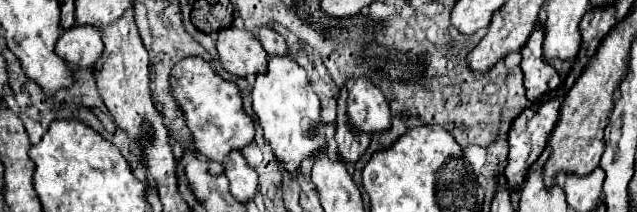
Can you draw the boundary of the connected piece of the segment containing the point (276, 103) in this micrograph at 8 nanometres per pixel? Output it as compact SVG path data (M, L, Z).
M261 26L255 34L263 44L263 48L267 50L267 54L285 54L285 56L269 56L267 70L257 74L255 78L251 98L265 140L271 144L275 156L283 162L283 166L289 172L295 172L299 170L303 158L313 156L317 150L327 146L325 124L319 116L319 98L311 90L305 70L291 56L287 56L287 46L283 36L279 36L273 28L267 26Z

